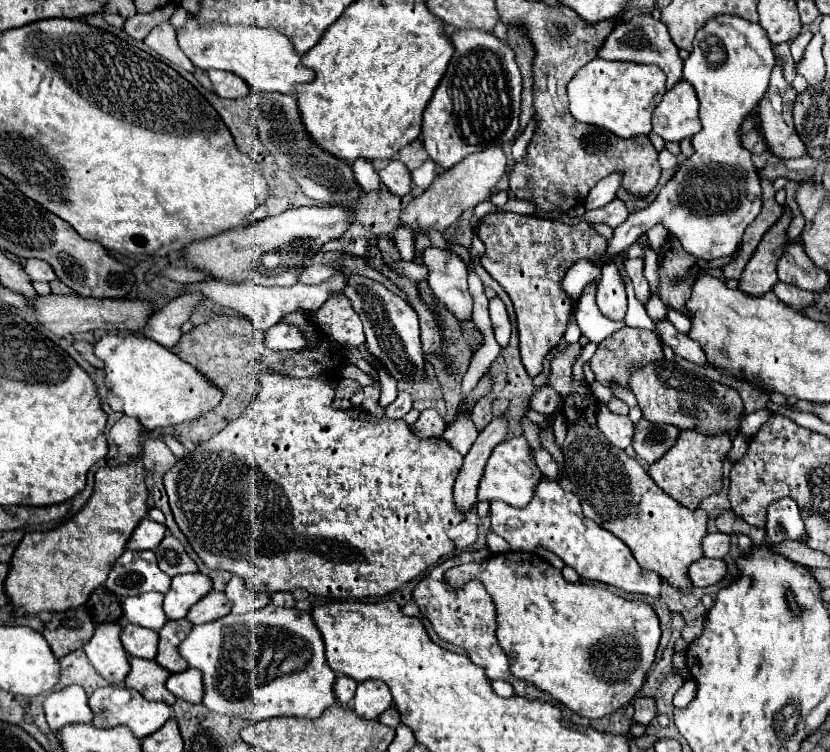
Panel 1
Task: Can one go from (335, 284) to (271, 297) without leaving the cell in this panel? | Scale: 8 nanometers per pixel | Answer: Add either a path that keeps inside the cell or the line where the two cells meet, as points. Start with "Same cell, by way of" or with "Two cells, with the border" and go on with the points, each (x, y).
Same cell, by way of (272, 298)

